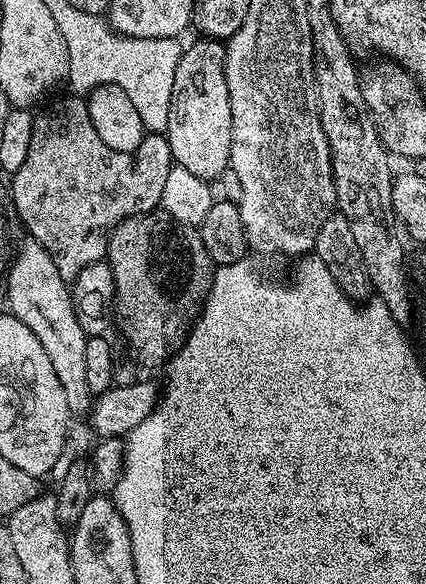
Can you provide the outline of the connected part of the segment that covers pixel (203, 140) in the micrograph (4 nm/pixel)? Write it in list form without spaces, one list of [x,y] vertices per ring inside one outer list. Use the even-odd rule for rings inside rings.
[[[197,37],[190,47],[182,50],[179,65],[175,65],[175,85],[171,89],[171,109],[167,113],[167,129],[164,132],[174,164],[206,181],[219,177],[219,173],[229,167],[231,157],[231,97],[227,97],[225,49],[226,44],[220,39]]]

